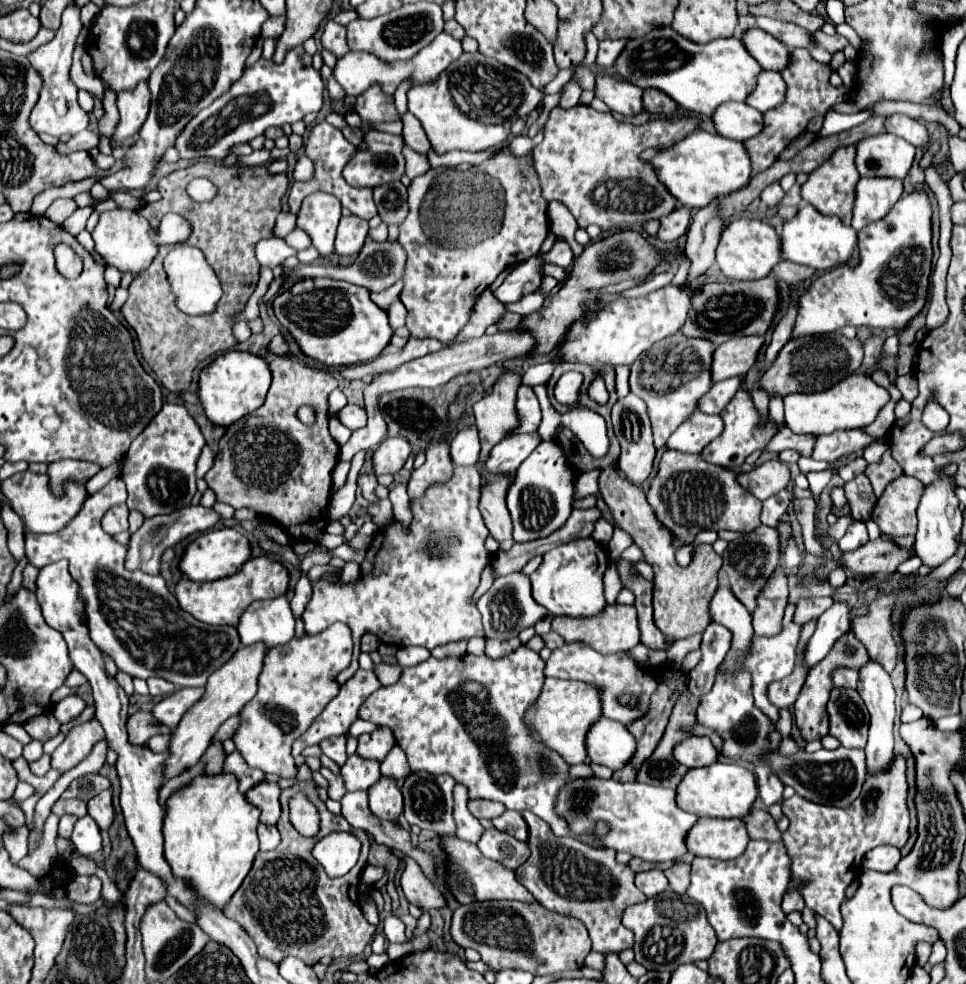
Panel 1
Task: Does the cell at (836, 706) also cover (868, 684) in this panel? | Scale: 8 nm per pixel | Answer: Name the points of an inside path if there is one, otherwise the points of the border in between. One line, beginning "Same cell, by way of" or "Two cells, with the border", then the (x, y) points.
Two cells, with the border (857, 688), (859, 695), (863, 698), (864, 704), (867, 706), (868, 712), (870, 713), (868, 741), (864, 748)

